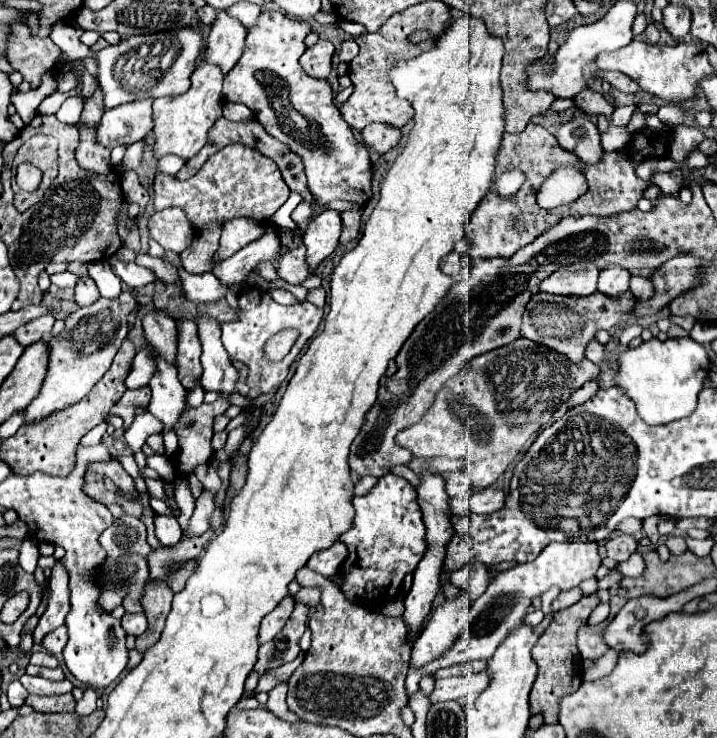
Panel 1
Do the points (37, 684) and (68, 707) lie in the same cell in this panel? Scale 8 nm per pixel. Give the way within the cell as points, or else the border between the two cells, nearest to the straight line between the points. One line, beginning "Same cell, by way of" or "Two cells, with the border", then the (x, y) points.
Two cells, with the border (29, 694), (51, 695), (72, 692)

